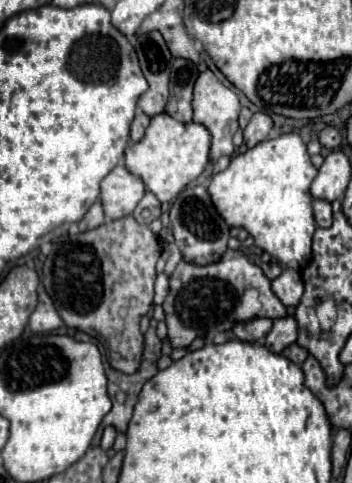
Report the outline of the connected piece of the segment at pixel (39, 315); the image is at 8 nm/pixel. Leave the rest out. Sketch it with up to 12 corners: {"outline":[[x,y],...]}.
{"outline":[[38,295],[38,307],[28,327],[34,333],[50,333],[62,325],[52,299]]}

